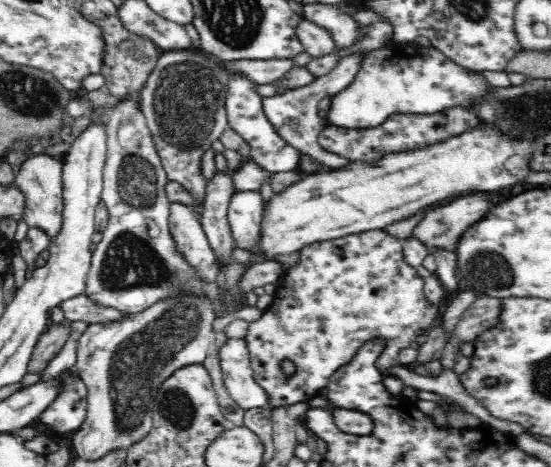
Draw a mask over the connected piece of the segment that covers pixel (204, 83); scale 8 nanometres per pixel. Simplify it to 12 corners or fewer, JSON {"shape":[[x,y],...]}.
{"shape":[[162,52],[140,91],[167,178],[206,201],[201,157],[229,129],[230,74]]}

